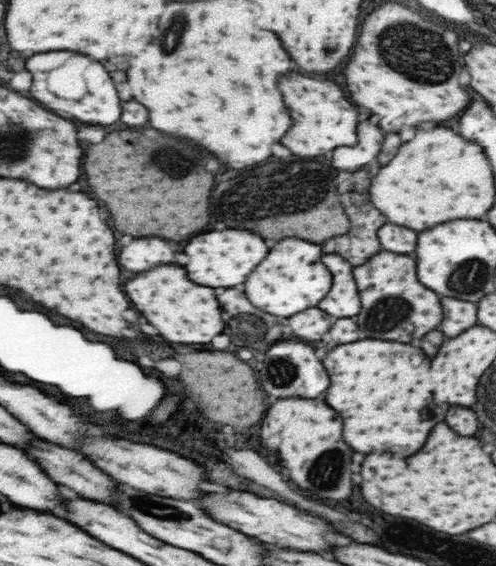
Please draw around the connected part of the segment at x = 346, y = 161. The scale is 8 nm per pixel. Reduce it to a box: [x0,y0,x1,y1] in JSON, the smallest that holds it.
[332,122,382,172]

